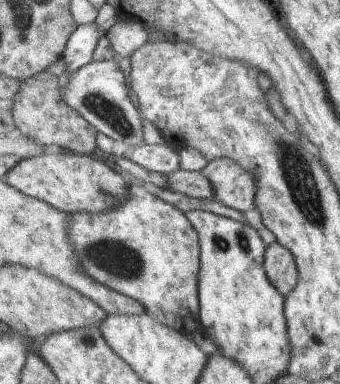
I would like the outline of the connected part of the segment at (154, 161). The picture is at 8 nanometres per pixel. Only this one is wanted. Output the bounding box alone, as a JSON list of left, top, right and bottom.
[130,140,181,175]

